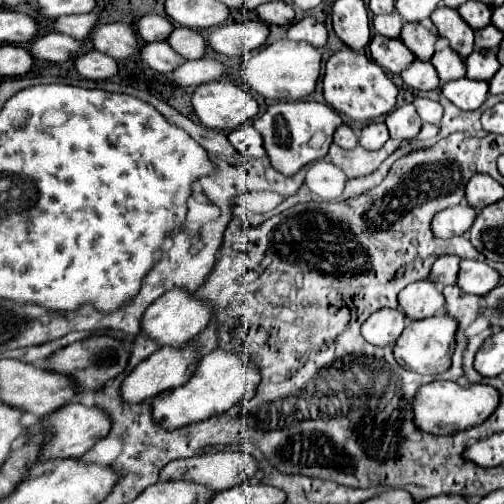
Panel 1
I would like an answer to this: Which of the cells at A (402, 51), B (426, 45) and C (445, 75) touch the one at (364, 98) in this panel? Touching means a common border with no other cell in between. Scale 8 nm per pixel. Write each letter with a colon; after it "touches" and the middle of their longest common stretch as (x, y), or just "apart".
A: touches (377, 64)
B: apart
C: apart

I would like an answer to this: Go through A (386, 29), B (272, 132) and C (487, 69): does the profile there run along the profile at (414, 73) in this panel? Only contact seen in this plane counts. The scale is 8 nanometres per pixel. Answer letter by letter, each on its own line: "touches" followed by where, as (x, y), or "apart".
A: apart
B: apart
C: apart

